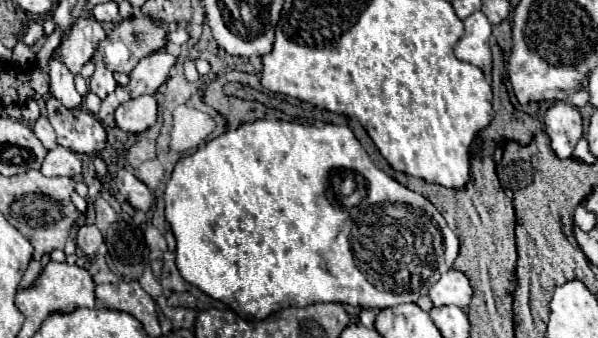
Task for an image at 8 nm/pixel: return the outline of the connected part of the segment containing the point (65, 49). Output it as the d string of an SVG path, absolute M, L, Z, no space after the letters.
M80 17L74 21L62 43L52 51L50 59L60 59L72 75L78 75L84 63L92 59L98 43L104 37L106 33L96 19Z

